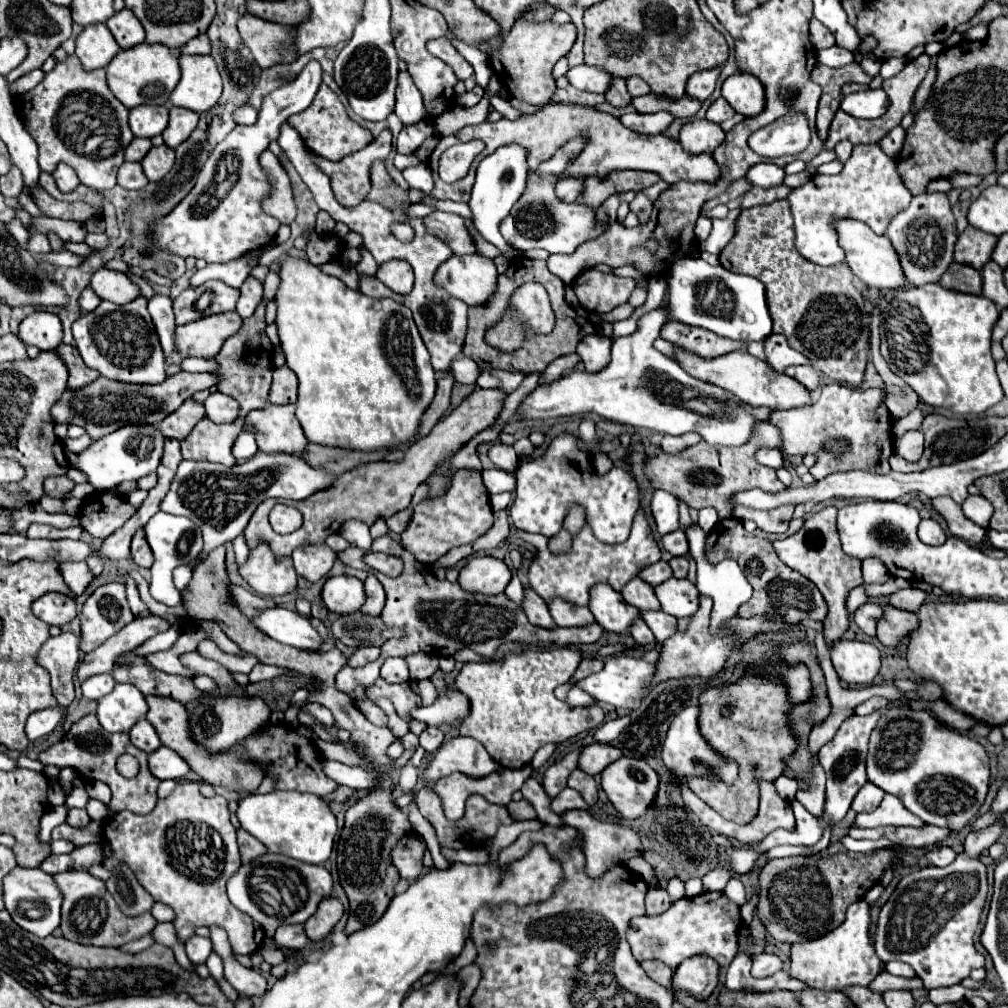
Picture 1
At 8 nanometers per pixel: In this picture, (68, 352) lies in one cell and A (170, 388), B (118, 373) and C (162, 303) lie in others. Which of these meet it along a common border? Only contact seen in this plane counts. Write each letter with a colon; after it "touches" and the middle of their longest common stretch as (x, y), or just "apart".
A: touches (85, 386)
B: touches (85, 363)
C: apart

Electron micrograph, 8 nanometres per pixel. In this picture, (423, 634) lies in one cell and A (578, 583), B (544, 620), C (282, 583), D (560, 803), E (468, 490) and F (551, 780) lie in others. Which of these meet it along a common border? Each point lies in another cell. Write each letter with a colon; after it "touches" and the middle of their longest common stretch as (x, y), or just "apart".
A: apart
B: touches (536, 625)
C: apart
D: apart
E: touches (412, 553)
F: apart

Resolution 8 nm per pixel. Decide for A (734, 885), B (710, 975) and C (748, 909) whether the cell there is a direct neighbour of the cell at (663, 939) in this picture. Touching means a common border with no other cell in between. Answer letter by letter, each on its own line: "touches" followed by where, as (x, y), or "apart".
A: touches (731, 899)
B: touches (701, 954)
C: touches (740, 915)

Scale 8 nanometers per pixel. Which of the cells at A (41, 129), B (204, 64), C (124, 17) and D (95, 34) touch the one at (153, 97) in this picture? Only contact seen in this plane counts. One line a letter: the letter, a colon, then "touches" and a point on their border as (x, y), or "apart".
A: touches (112, 93)
B: touches (178, 81)
C: touches (134, 45)
D: touches (113, 58)

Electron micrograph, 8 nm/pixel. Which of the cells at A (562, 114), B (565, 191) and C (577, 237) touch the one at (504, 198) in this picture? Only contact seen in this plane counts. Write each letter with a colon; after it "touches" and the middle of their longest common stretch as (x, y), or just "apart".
A: touches (519, 145)
B: apart
C: touches (509, 214)

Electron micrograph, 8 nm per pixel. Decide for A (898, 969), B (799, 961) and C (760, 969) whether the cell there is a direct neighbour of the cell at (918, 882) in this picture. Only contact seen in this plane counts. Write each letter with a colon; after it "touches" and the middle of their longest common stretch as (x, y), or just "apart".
A: touches (905, 963)
B: touches (875, 951)
C: apart

